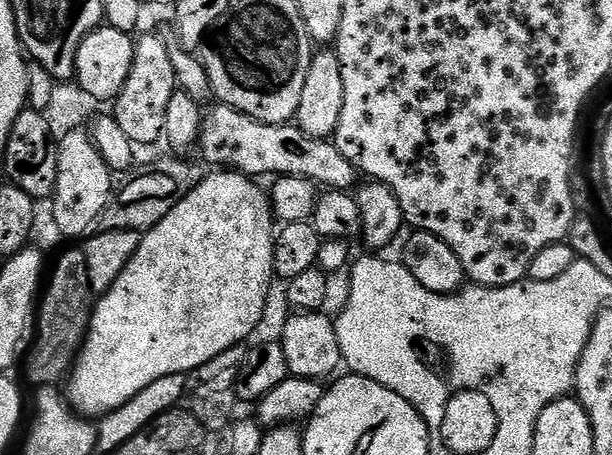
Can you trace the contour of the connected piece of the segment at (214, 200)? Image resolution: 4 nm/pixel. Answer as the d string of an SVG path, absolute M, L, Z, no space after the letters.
M214 170L205 176L198 185L186 195L183 200L163 220L143 235L136 254L124 266L120 278L107 292L97 297L94 306L94 315L90 318L90 329L86 332L86 338L82 342L78 359L73 361L74 373L70 376L70 394L68 400L79 413L90 418L98 418L107 412L113 412L116 408L122 408L128 401L133 400L140 390L151 386L158 378L164 378L170 374L189 374L212 358L223 354L230 347L249 341L249 336L258 328L262 315L266 312L266 299L270 296L270 283L275 283L274 274L274 237L276 235L276 217L270 203L267 189L261 188L257 179L233 170Z

